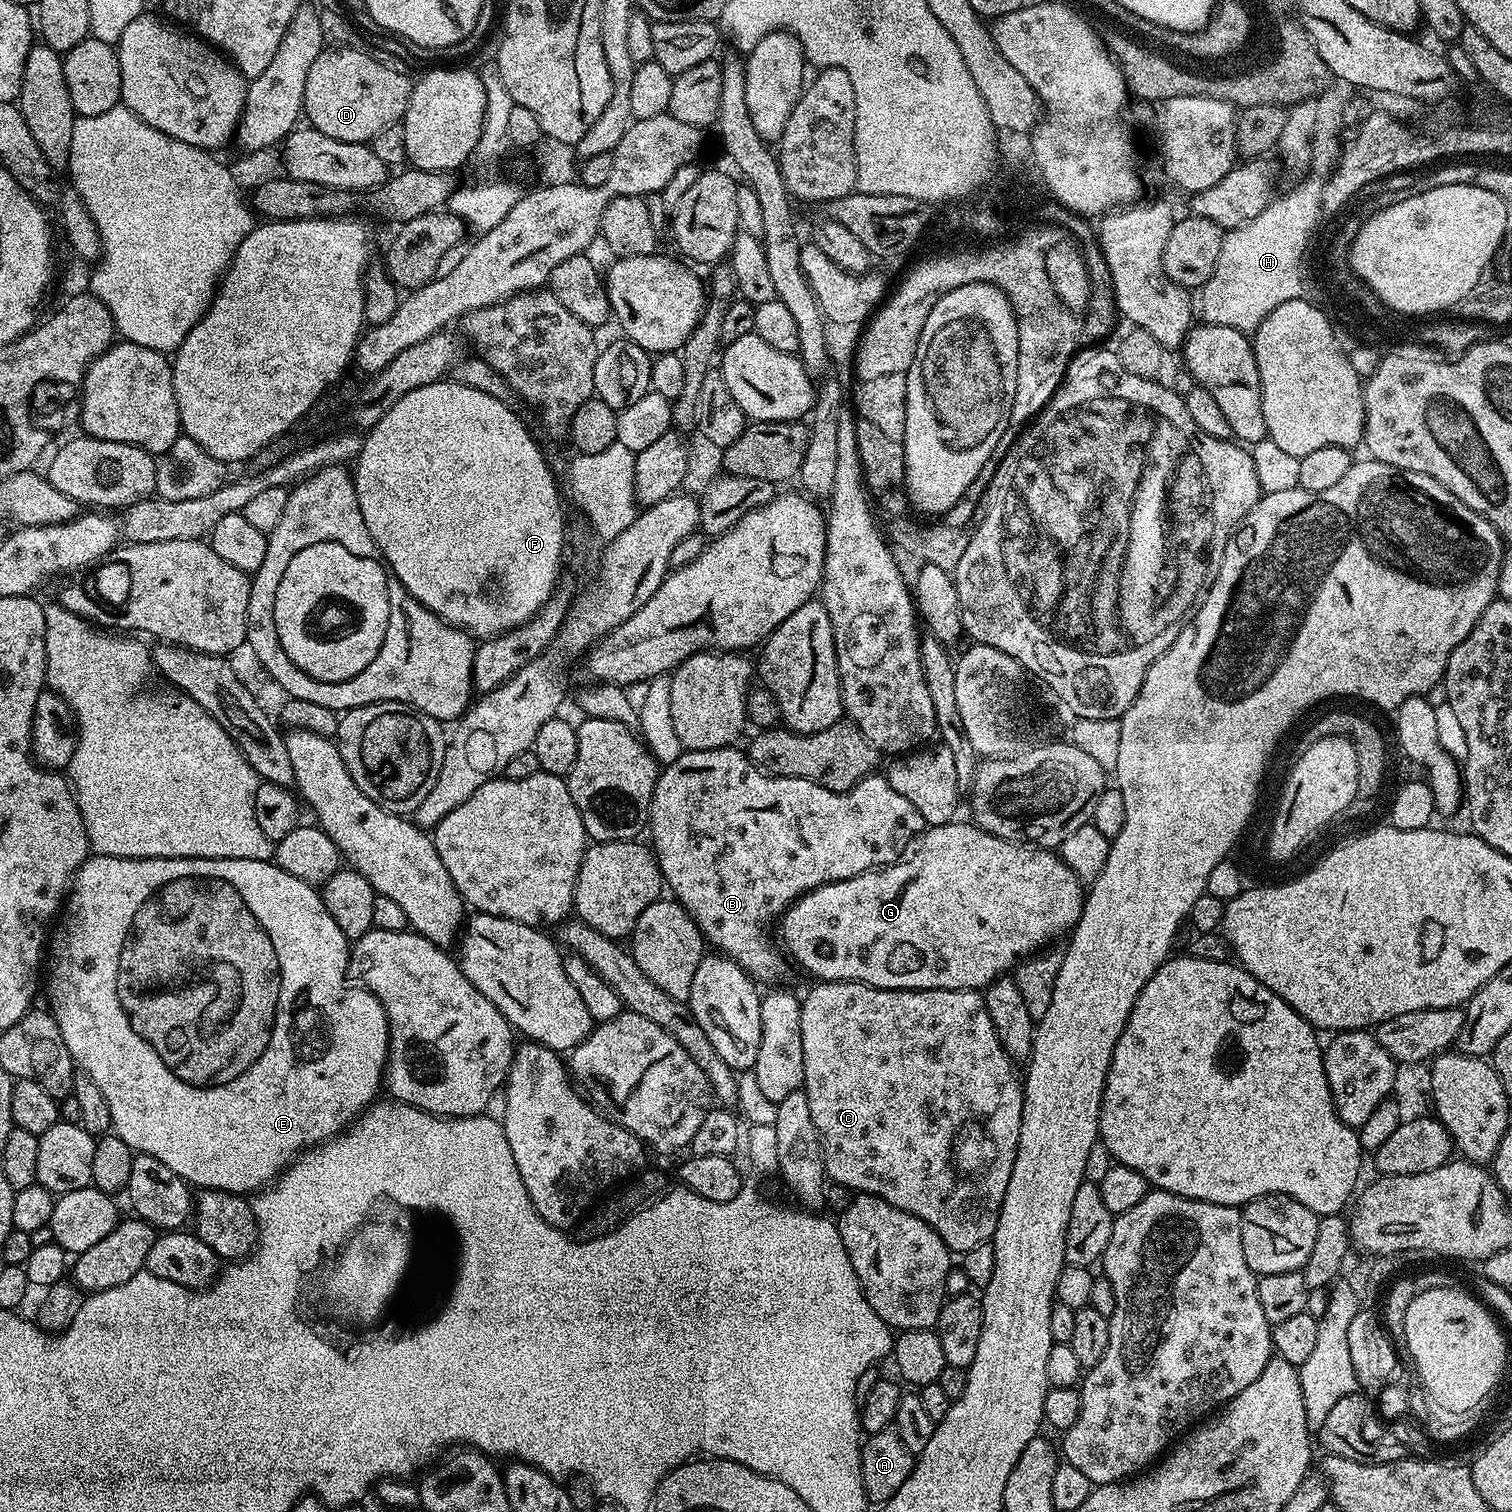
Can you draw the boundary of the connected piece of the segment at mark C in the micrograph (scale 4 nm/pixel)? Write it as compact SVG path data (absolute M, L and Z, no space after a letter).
M825 980L813 983L808 993L803 993L800 1009L802 1018L802 1066L804 1083L802 1089L809 1103L810 1115L820 1135L821 1150L827 1179L845 1184L856 1194L877 1196L898 1210L906 1210L922 1222L926 1222L944 1240L948 1251L963 1254L974 1246L987 1244L992 1239L1001 1216L1002 1198L1006 1198L1006 1186L1010 1186L1010 1170L1014 1170L1014 1158L1018 1150L1018 1138L1022 1130L1024 1089L1021 1077L1016 1077L1013 1060L1008 1057L990 1014L986 1014L984 997L979 991L946 990L945 988L922 988L901 990L898 988L871 988L856 980Z

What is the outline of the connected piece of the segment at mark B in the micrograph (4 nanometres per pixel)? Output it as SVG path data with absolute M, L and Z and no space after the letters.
M729 746L726 748L715 748L714 750L685 750L674 762L663 765L662 771L656 777L654 794L652 795L652 805L648 808L647 827L652 828L652 844L657 864L660 866L660 875L673 897L692 916L692 920L700 927L705 941L712 944L713 949L719 950L728 959L747 972L753 980L763 982L763 980L780 980L788 972L789 961L785 953L779 947L772 945L772 940L768 937L768 923L775 921L784 915L796 900L799 900L805 892L813 892L815 888L820 888L823 884L833 884L839 880L849 880L855 876L860 876L864 872L873 871L877 866L897 863L895 844L904 844L908 836L923 833L926 825L922 814L915 809L910 801L898 794L893 786L890 786L887 775L873 774L858 782L848 792L831 792L826 790L821 784L810 782L806 778L794 778L793 776L773 776L761 770L755 763L749 761L743 751L739 752L739 747Z

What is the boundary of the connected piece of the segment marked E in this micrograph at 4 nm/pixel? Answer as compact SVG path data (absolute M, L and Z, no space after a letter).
M93 855L85 860L71 877L70 891L66 896L66 912L67 908L68 917L60 925L59 923L55 925L46 944L48 1000L52 1003L50 1011L58 1022L58 1030L62 1030L62 1042L66 1042L66 1050L70 1050L73 1065L90 1078L94 1078L98 1090L102 1090L102 1098L106 1098L106 1106L110 1106L111 1131L120 1136L133 1153L158 1158L162 1166L170 1166L174 1174L178 1174L189 1185L197 1189L213 1188L233 1194L252 1194L263 1189L269 1182L275 1181L276 1177L292 1163L301 1150L345 1131L348 1125L377 1099L376 1091L379 1088L381 1091L384 1065L388 1063L386 1012L374 993L363 986L353 986L350 983L348 974L350 941L342 934L342 930L338 930L338 922L330 918L330 910L326 910L323 895L313 885L294 878L294 874L286 874L286 870L282 870L272 860L247 860L246 858L237 860L127 860L117 856Z

